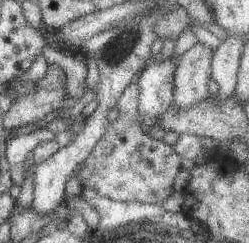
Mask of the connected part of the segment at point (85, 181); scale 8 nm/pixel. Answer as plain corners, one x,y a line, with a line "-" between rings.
132,80
121,97
117,99
119,115
103,131
103,137
97,141
93,152
77,171
80,186
93,189
101,197
115,202
138,202
141,204
161,205
174,193
173,183
182,168
183,157
175,152
173,146
162,140
149,137
139,121
139,87

